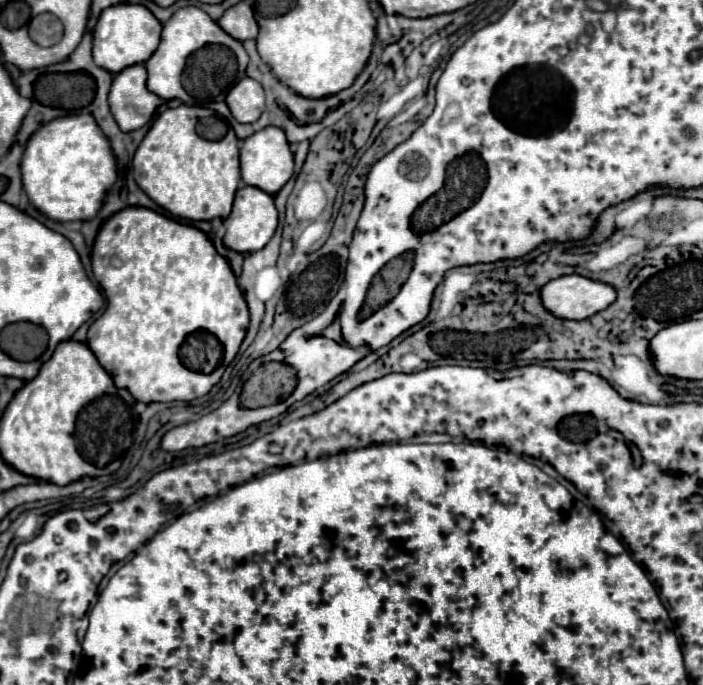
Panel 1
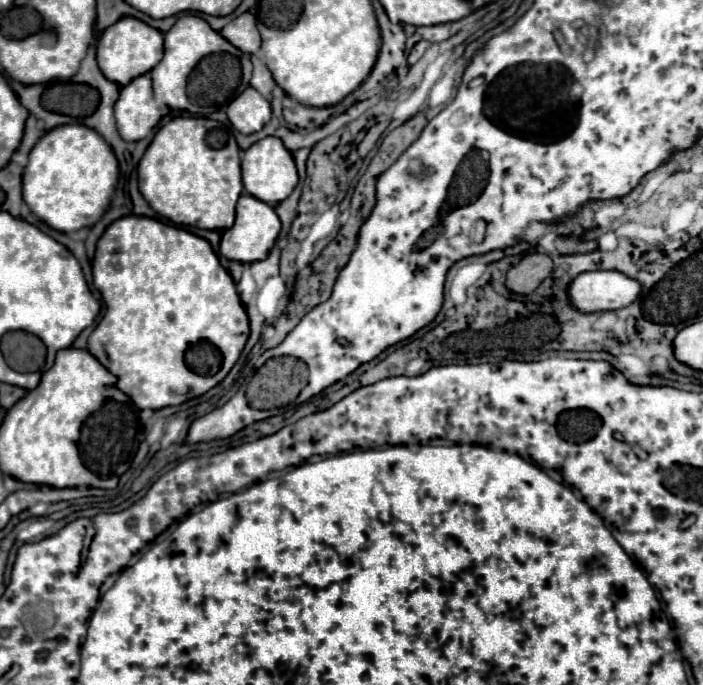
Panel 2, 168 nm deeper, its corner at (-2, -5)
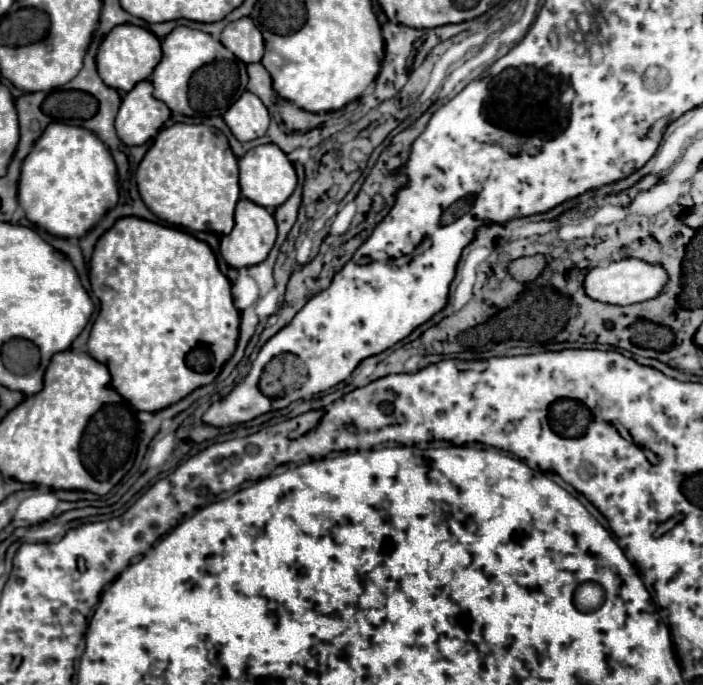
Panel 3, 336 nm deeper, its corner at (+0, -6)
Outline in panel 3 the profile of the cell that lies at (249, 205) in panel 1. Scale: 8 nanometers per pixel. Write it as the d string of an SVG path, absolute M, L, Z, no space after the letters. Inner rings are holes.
M240 198L238 204L236 204L234 222L236 224L234 224L232 232L228 236L222 236L222 240L220 240L220 254L222 254L222 258L232 268L248 268L248 266L264 262L268 252L272 250L272 246L276 242L276 222L274 222L274 216L266 208L254 204L252 200Z

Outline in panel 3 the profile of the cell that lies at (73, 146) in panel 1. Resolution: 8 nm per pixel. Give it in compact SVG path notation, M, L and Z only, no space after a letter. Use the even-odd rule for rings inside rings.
M50 124L22 164L20 206L36 226L60 238L82 238L118 202L116 164L98 136L70 124Z

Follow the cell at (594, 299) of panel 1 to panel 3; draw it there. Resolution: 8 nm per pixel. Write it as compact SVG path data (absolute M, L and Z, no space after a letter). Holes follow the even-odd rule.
M620 260L620 262L610 262L604 266L596 266L586 274L584 280L584 292L598 302L604 304L614 304L614 306L628 306L636 302L650 300L662 292L662 286L666 284L668 276L658 264L648 264L640 260Z

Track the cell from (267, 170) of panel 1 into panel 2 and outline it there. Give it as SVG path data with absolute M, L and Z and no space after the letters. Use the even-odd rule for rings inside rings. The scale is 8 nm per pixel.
M266 137L242 152L241 173L244 189L252 197L256 197L268 205L276 205L276 203L284 201L298 185L298 173L296 173L292 153L276 137Z

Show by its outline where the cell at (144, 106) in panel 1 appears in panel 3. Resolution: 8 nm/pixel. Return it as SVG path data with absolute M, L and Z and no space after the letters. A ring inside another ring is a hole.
M142 80L122 98L116 116L118 138L126 146L140 146L158 134L168 116L168 106L156 100L152 96L152 84L148 80Z

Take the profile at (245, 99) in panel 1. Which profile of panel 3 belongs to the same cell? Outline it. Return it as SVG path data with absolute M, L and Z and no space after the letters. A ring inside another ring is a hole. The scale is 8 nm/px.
M244 92L226 110L224 120L226 120L228 128L232 130L232 134L240 142L248 142L248 140L264 136L268 130L268 124L270 124L270 116L268 116L266 106L252 92Z

